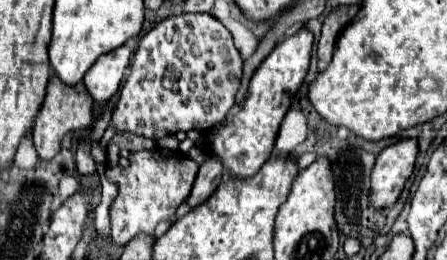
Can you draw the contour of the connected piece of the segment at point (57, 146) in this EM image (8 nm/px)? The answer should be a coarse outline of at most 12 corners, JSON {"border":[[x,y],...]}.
{"border":[[51,76],[33,124],[41,160],[61,150],[61,138],[93,124],[83,84]]}

